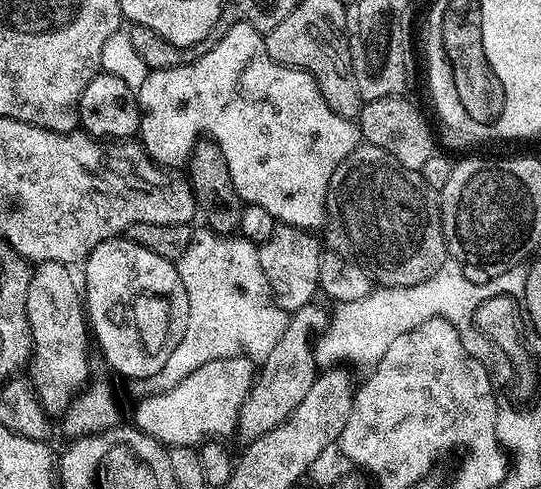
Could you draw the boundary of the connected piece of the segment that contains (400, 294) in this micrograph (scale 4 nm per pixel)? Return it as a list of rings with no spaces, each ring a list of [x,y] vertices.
[[[463,270],[458,274],[444,274],[444,294],[440,294],[440,302],[435,302],[430,297],[429,283],[423,282],[417,286],[376,288],[362,300],[339,303],[328,329],[319,335],[319,361],[328,362],[324,364],[374,364],[386,352],[386,348],[390,348],[390,344],[394,344],[394,340],[402,336],[402,332],[410,332],[416,327],[416,323],[428,318],[441,318],[440,310],[444,310],[444,306],[460,306],[460,302],[468,302],[468,298],[472,298],[475,282],[464,282],[465,279]]]

